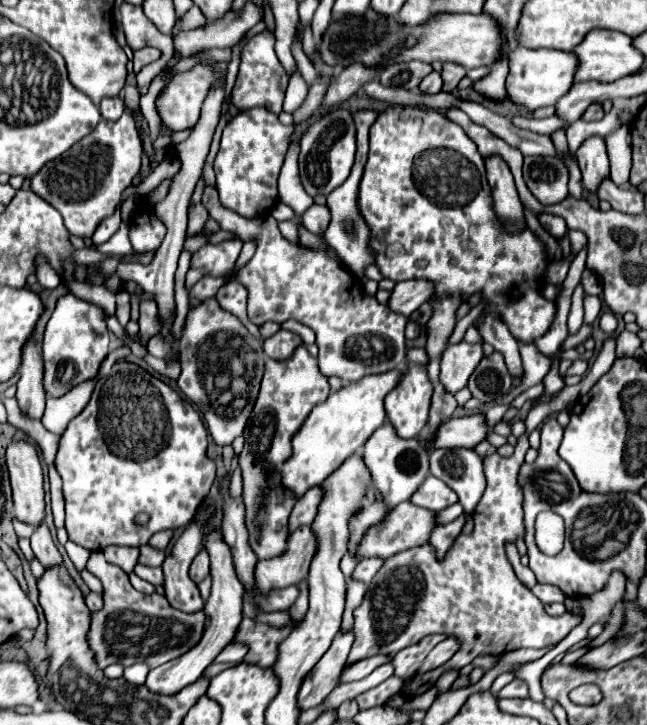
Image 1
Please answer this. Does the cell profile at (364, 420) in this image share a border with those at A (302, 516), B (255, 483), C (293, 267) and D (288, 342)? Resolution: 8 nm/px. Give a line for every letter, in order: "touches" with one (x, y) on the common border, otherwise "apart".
A: touches (308, 489)
B: touches (292, 448)
C: touches (373, 374)
D: apart

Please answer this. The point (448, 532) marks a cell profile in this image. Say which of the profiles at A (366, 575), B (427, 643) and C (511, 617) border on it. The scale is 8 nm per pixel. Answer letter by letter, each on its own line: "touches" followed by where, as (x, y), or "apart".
A: apart
B: apart
C: touches (446, 551)

